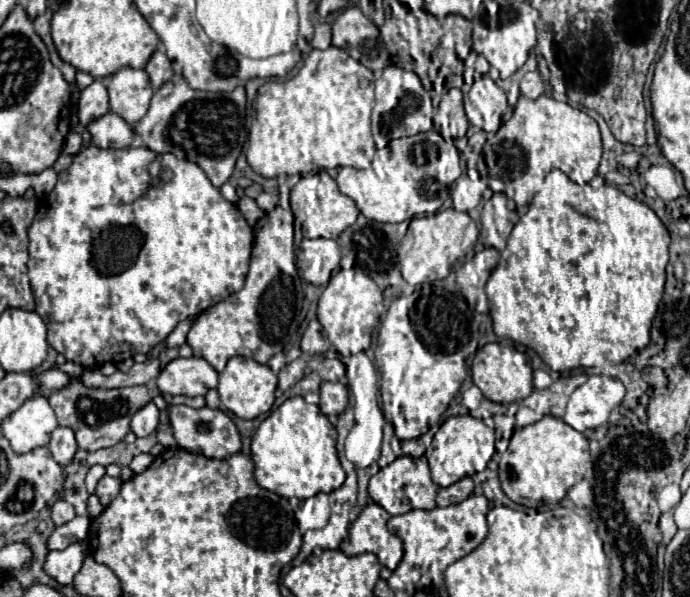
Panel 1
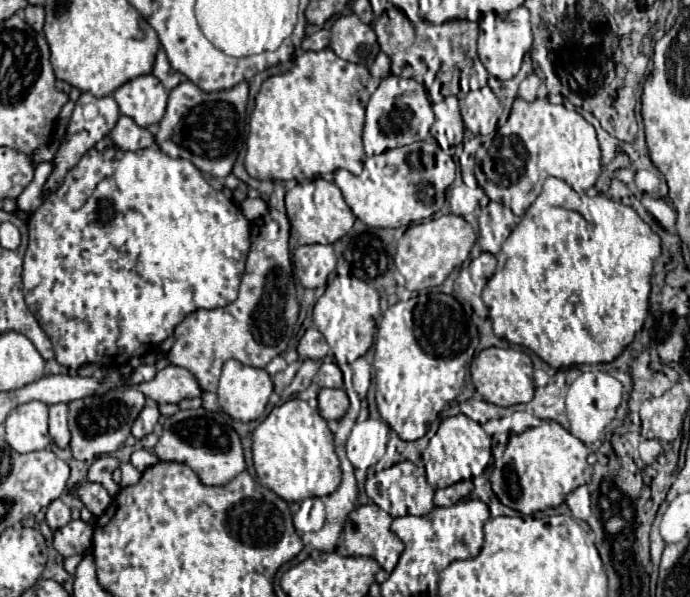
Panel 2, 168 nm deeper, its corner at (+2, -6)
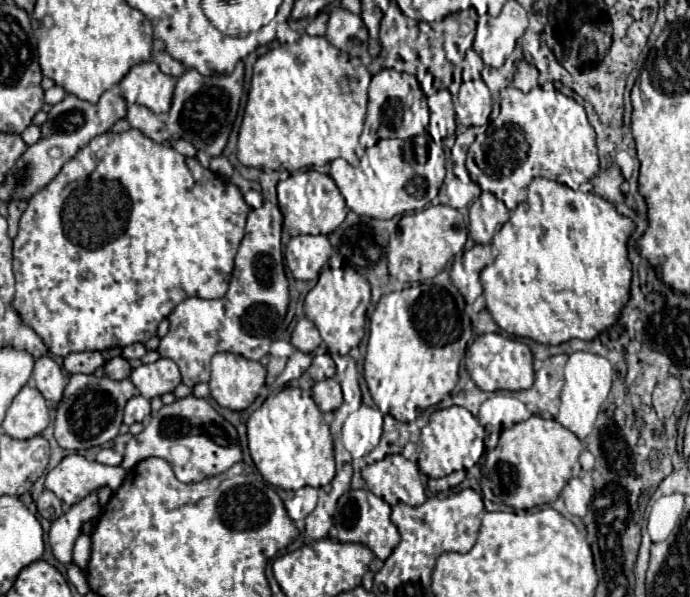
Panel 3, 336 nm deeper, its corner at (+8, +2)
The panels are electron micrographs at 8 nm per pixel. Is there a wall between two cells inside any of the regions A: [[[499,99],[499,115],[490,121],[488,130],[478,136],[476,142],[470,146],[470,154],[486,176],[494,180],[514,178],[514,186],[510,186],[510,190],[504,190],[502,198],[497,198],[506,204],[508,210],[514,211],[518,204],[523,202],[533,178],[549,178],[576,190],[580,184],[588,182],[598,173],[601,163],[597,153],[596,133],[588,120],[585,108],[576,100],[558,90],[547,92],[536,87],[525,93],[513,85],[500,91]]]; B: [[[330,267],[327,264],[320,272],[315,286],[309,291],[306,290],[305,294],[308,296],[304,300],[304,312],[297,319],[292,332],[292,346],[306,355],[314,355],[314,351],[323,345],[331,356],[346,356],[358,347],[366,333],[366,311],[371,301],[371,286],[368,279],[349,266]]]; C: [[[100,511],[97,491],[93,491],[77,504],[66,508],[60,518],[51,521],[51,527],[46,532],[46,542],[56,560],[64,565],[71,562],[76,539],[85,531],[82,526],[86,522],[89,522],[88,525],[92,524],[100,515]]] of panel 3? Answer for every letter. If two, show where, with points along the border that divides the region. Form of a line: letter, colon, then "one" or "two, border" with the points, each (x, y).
A: one
B: two, border (302, 315), (315, 325), (323, 344)
C: one

